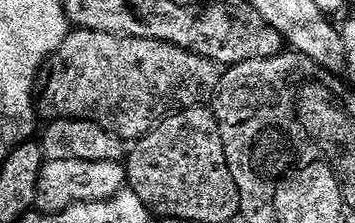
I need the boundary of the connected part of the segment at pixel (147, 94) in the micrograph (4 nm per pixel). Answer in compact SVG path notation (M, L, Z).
M80 28L68 31L65 42L61 42L61 46L49 57L45 65L45 75L37 84L37 112L47 122L91 120L106 132L118 136L120 140L134 142L147 135L160 120L170 116L172 112L197 108L214 101L215 94L219 91L220 79L220 65L169 42L114 36L108 32Z

